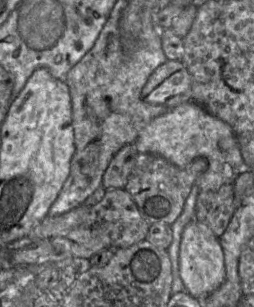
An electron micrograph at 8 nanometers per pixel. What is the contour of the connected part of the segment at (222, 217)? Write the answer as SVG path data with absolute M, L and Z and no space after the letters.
M233 183L216 191L199 191L195 204L194 220L211 229L220 237L236 211Z

